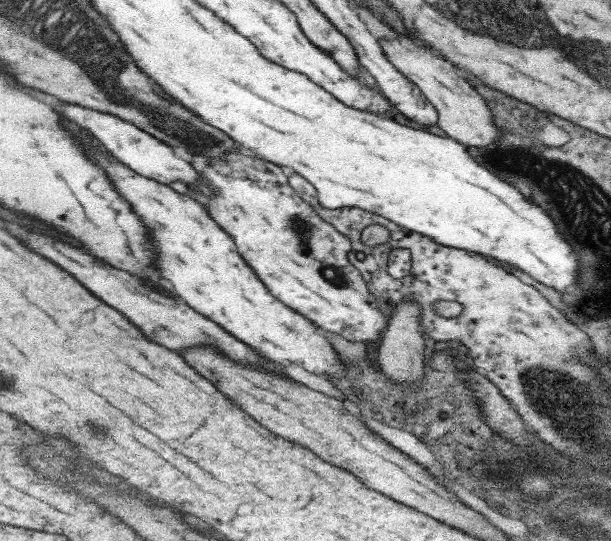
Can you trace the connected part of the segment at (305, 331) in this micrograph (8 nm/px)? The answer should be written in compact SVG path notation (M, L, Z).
M80 135L78 141L84 145L86 155L90 155L96 163L100 163L100 167L106 169L106 173L110 175L112 183L118 187L122 197L132 203L134 211L150 227L152 237L154 237L154 249L158 251L156 265L158 265L162 277L174 285L176 293L186 303L190 303L190 307L194 307L200 313L206 313L208 319L214 319L218 325L222 325L234 337L259 349L271 361L276 361L284 366L292 363L298 365L304 372L309 371L316 375L323 375L328 380L345 378L347 367L339 358L335 347L332 347L328 338L316 332L318 326L314 322L310 322L305 315L294 311L294 308L288 307L282 300L274 297L269 289L266 289L266 284L256 277L254 269L240 257L241 252L236 249L233 236L228 235L229 232L220 227L221 224L213 218L209 210L206 211L192 197L174 191L169 185L142 177L137 171L120 163L116 157L96 149L92 135Z

